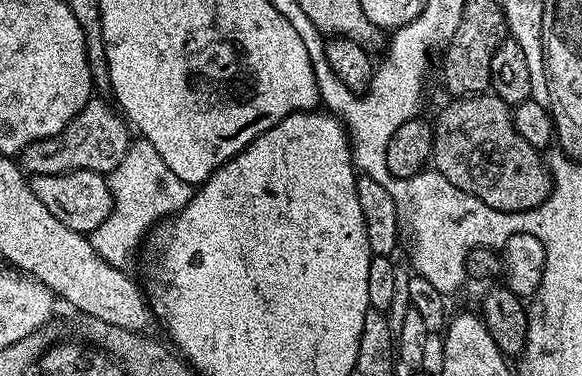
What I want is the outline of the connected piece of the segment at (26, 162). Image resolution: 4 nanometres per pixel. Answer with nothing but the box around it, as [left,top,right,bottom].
[21,98,133,176]

